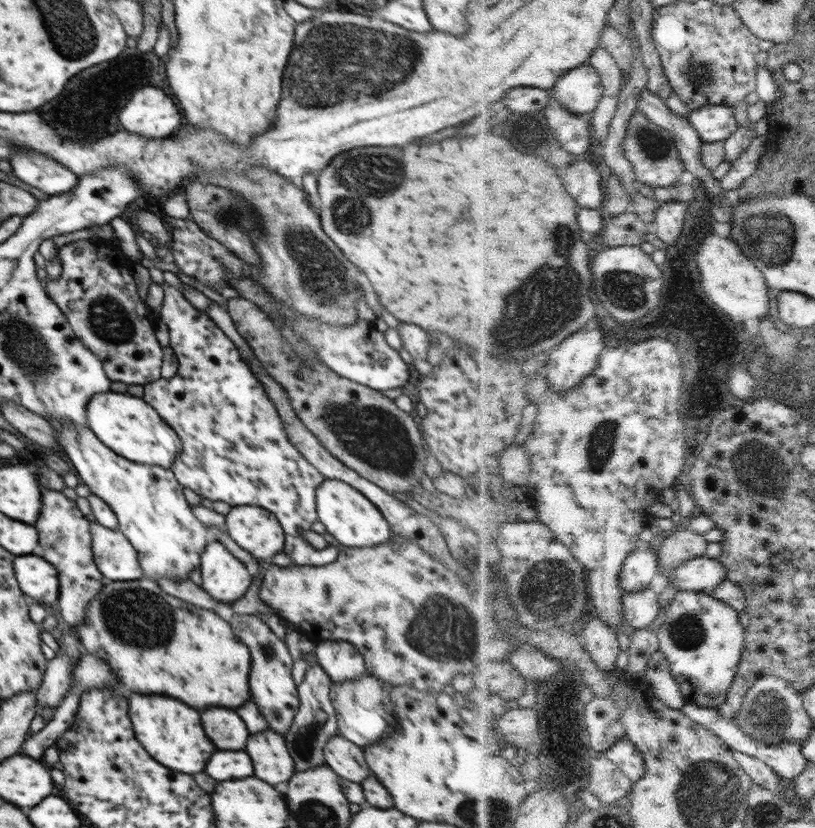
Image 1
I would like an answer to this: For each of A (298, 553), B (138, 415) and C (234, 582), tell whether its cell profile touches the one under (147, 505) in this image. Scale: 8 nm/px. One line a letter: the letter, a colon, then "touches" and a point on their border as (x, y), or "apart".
A: touches (177, 478)
B: touches (121, 455)
C: touches (201, 555)

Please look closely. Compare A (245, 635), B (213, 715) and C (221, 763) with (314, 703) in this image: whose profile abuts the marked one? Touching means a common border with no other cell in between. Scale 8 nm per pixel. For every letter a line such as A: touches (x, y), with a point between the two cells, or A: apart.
A: touches (297, 709)
B: apart
C: apart

